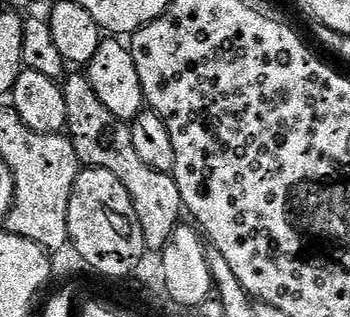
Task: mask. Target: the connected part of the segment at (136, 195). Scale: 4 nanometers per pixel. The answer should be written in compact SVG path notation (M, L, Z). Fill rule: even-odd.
M69 73L62 82L68 113L66 134L72 139L81 163L106 168L114 172L114 176L123 180L134 200L134 208L142 224L145 243L149 247L167 246L173 232L176 231L177 226L181 225L180 214L182 215L184 210L184 201L175 177L150 168L150 164L146 164L146 160L138 156L138 148L134 148L131 125L125 119L114 116L114 112L110 112L110 108L106 108L106 104L98 100L87 73L72 73L76 74Z

